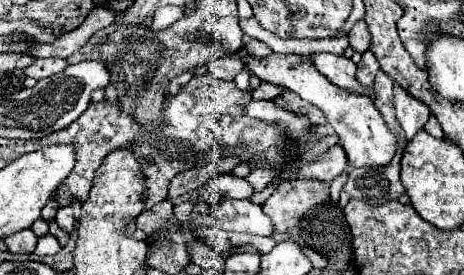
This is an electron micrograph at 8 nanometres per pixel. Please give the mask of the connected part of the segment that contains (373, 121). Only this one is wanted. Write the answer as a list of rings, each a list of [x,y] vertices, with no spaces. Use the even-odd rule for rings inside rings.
[[[246,54],[244,62],[260,80],[284,86],[284,88],[296,92],[302,100],[320,108],[326,114],[328,122],[332,124],[334,132],[338,134],[340,144],[344,146],[344,150],[348,154],[350,166],[354,166],[354,168],[388,166],[388,162],[392,162],[392,158],[396,156],[398,136],[388,128],[388,124],[384,122],[382,114],[376,110],[374,100],[370,96],[350,94],[348,90],[334,86],[332,82],[328,82],[328,78],[324,78],[314,68],[314,64],[308,58],[304,58],[300,54],[270,54],[262,60],[254,60]]]

